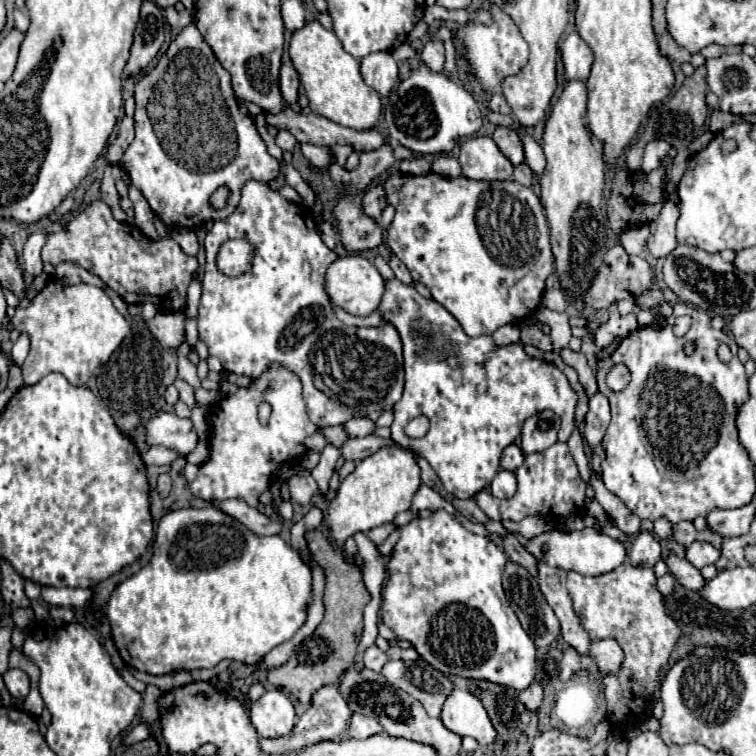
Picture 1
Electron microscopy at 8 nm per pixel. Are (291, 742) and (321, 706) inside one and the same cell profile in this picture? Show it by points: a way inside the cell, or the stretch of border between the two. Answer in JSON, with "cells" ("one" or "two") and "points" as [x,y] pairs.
{"cells":"one","points":[[302,724]]}

